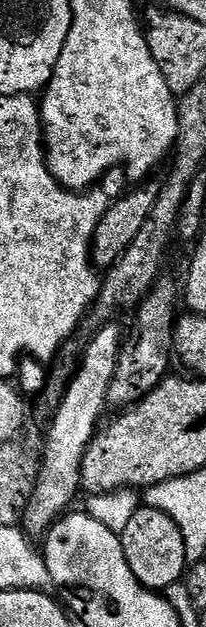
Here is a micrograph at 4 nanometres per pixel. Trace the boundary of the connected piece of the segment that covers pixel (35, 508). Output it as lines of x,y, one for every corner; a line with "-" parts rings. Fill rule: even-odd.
119,321
106,322
88,345
87,352
79,363
79,372
68,387
67,396
55,415
55,424
47,435
47,453
44,453
41,459
39,483
21,524
22,530
28,536
36,537
35,535
41,534
42,531
50,532
60,516
70,508
67,506
78,497
79,491
81,492
87,452
100,426
99,418
102,417
103,411
108,410
109,389
113,385
119,368
119,358
124,350
123,327

